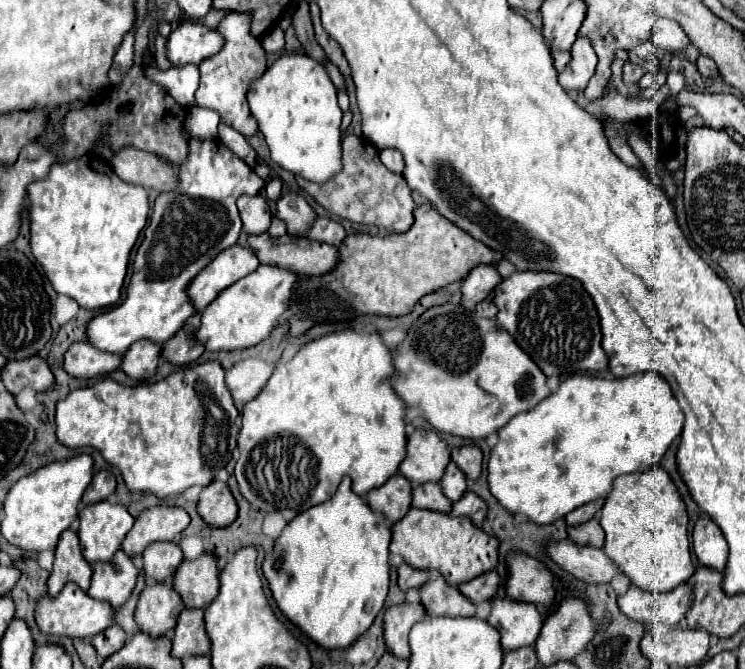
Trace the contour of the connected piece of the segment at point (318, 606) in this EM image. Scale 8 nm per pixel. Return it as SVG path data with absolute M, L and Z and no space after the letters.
M344 476L336 494L316 508L310 508L296 516L282 530L272 554L264 560L262 570L270 584L272 596L278 608L288 616L290 622L300 626L316 644L324 648L346 648L360 634L364 634L374 622L376 614L384 606L384 598L390 586L390 524L356 494L352 494L352 482Z

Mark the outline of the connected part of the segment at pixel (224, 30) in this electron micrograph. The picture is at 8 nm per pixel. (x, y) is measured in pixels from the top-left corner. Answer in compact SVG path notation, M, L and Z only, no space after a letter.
M230 12L220 22L220 34L226 38L226 44L220 50L220 54L200 62L200 88L196 90L196 106L218 112L224 124L232 126L246 138L258 132L258 124L248 108L246 94L252 82L266 72L266 52L262 50L260 40L256 40L250 32L250 24L252 24L250 18L252 18L250 12L244 14Z

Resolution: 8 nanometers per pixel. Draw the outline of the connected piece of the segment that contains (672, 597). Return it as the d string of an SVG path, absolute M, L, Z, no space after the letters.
M630 584L628 592L618 598L620 610L632 620L644 624L668 624L676 626L688 612L690 602L684 602L692 594L690 584L680 584L670 592L644 592Z

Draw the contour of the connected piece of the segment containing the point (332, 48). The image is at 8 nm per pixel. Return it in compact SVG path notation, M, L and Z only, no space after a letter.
M310 4L310 14L312 14L312 24L314 24L314 30L316 30L316 40L318 44L324 48L326 56L340 68L340 72L344 76L350 76L350 68L348 68L348 62L344 58L344 52L342 48L324 32L322 24L320 24L320 12L318 12L318 6L316 4Z

